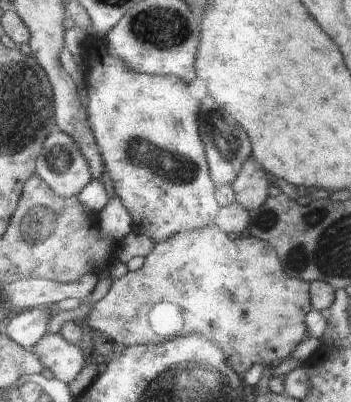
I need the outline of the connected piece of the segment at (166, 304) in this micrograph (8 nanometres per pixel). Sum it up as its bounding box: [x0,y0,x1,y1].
[87,226,312,374]

